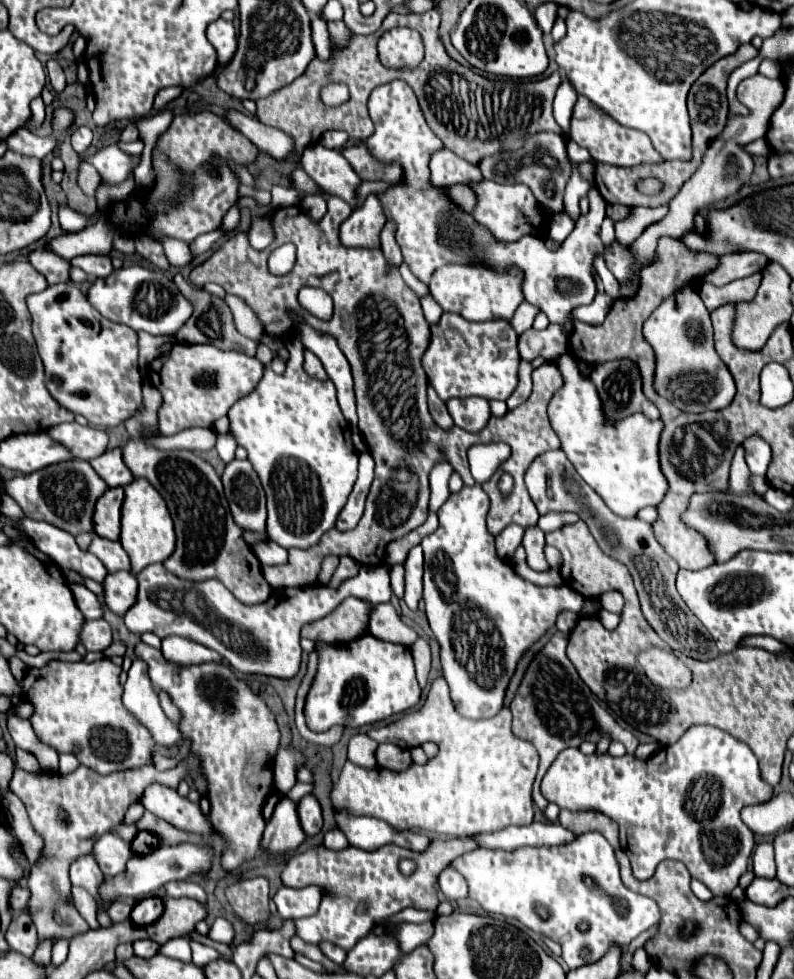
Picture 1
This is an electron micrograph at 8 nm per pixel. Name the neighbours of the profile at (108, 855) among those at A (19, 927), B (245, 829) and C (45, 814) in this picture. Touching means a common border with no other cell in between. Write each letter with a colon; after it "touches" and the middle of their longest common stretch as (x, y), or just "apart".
A: apart
B: apart
C: touches (97, 839)

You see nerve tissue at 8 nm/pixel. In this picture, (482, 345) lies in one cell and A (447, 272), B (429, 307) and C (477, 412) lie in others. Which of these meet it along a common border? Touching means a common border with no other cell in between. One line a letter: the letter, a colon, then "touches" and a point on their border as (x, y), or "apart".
A: touches (473, 321)
B: touches (439, 320)
C: touches (468, 396)

